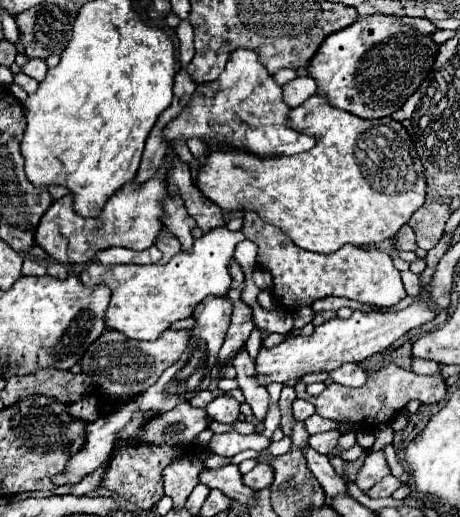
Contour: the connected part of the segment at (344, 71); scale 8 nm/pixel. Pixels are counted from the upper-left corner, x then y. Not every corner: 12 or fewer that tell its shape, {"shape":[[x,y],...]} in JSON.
{"shape":[[362,17],[308,77],[338,109],[390,117],[432,69],[426,19]]}

